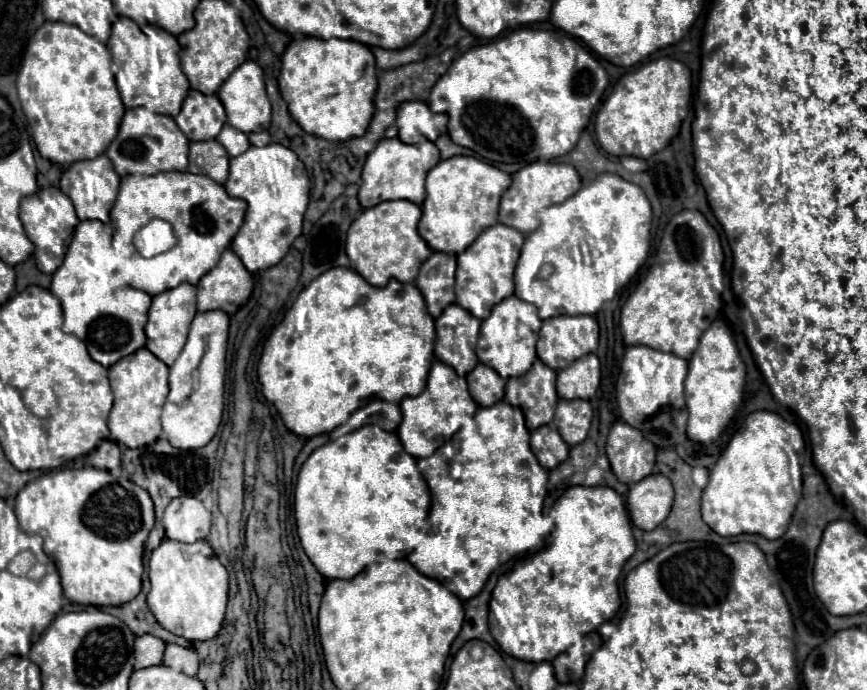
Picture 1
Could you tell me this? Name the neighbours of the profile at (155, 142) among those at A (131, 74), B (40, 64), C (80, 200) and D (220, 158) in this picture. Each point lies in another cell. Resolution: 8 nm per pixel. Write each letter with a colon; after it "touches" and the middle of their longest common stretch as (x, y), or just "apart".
A: touches (152, 111)
B: touches (117, 131)
C: touches (112, 164)
D: touches (187, 155)

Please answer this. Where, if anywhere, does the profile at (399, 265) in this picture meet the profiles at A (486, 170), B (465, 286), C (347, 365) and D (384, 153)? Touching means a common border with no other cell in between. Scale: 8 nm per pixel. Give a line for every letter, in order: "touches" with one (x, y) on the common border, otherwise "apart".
A: touches (419, 233)
B: apart
C: touches (375, 285)
D: touches (390, 200)

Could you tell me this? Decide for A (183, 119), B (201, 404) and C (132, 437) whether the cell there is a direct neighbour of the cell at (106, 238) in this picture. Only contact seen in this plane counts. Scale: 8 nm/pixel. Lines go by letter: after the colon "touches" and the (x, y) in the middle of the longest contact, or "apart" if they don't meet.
A: apart
B: apart
C: touches (126, 355)

